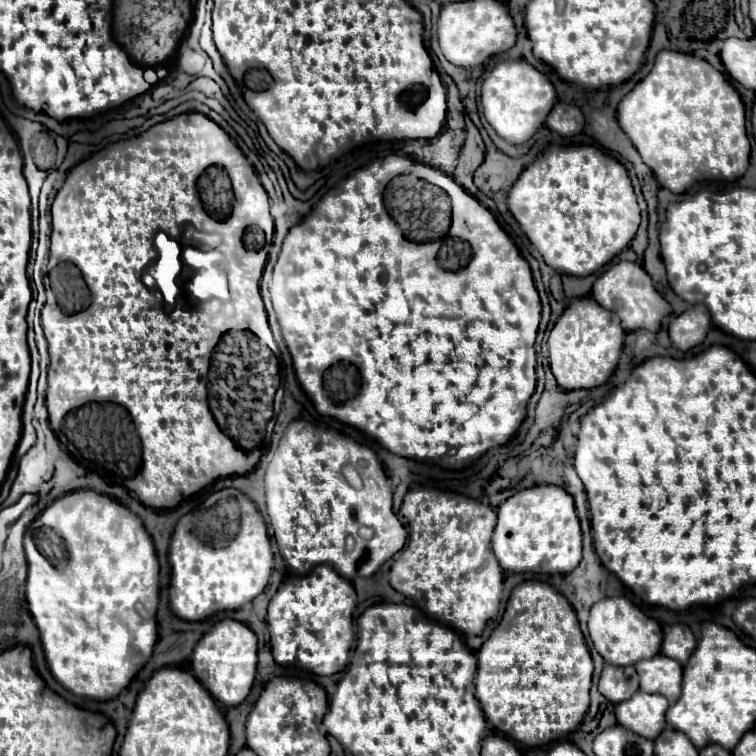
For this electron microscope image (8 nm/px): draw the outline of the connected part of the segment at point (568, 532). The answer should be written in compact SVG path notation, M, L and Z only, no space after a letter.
M532 486L498 506L492 550L506 572L568 574L582 560L582 532L572 496L560 486Z

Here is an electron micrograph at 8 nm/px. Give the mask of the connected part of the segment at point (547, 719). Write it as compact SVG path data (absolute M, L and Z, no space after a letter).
M524 582L512 590L500 624L494 628L494 632L476 652L476 656L476 698L486 718L500 732L526 746L542 746L564 738L580 726L590 706L588 692L594 666L584 636L580 632L574 608L560 592L552 590L546 582Z

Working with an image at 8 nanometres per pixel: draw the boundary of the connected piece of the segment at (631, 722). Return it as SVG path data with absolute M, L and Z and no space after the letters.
M636 692L630 700L616 704L616 720L634 734L654 740L664 728L666 710L668 700L664 696Z

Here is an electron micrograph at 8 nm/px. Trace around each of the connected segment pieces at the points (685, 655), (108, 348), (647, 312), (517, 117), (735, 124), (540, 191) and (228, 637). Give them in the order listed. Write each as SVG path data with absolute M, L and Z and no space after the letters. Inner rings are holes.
M672 624L666 630L662 642L662 654L666 654L668 658L676 658L680 664L686 664L694 648L696 648L696 638L688 626Z
M186 112L172 120L160 122L144 133L127 140L118 140L91 155L88 160L80 162L70 170L64 186L58 190L52 202L52 244L43 273L46 303L42 308L42 328L50 352L46 390L50 426L58 436L62 448L80 466L100 474L108 484L122 482L150 508L174 508L184 498L202 491L218 478L248 474L255 468L262 455L259 449L249 452L240 450L218 428L211 412L212 402L210 408L208 403L208 398L228 398L228 402L244 406L246 394L276 394L280 384L276 358L280 356L280 350L268 328L266 310L258 288L268 252L266 248L244 248L242 236L248 226L258 226L260 230L274 230L274 220L271 212L268 212L268 194L254 166L237 142L216 122L198 112ZM134 144L146 144L146 148L152 146L154 156L130 156L126 148L132 148ZM199 177L202 180L202 202L197 190ZM234 198L236 202L233 203L231 216L226 220L215 219L203 207L204 204L208 210L228 208ZM186 224L192 224L198 232L220 234L220 250L232 250L232 256L228 256L232 268L232 278L228 280L230 298L224 302L210 300L200 306L190 306L188 310L164 310L164 306L160 306L154 294L142 284L142 274L144 268L152 262L152 258L156 258L154 236L158 232L166 232L172 238L182 238L182 230L186 228ZM60 300L68 300L72 308L62 308Z
M618 262L618 264L610 266L594 282L594 286L592 286L592 298L600 306L604 306L606 310L618 314L618 318L622 320L622 328L626 332L638 330L638 328L646 328L650 332L658 332L660 320L670 314L670 304L654 290L650 276L636 262Z
M502 60L482 82L482 110L488 124L500 138L510 144L524 144L544 124L556 102L556 92L550 80L524 60Z
M662 50L656 56L648 76L638 82L634 90L628 92L618 104L618 124L640 152L644 164L654 172L660 186L674 194L686 192L694 182L708 176L724 178L730 182L738 180L748 168L750 140L746 136L746 118L740 94L716 68L692 54Z
M570 145L570 146L549 146L522 172L522 176L516 180L516 184L512 186L510 194L508 194L508 210L512 212L512 216L518 220L522 232L528 236L528 240L532 242L532 246L542 254L544 262L554 268L556 272L560 274L570 274L570 276L590 276L594 274L596 270L600 270L602 266L606 266L614 256L618 256L626 246L628 242L634 238L638 226L640 226L640 208L638 208L638 202L636 202L636 194L632 190L632 184L630 184L630 178L628 178L628 172L626 168L614 160L612 156L604 154L602 150L594 148L591 145Z
M220 620L210 632L206 632L194 648L192 670L200 684L224 706L238 706L248 696L254 674L256 674L256 652L258 640L256 634L242 622L236 620Z

